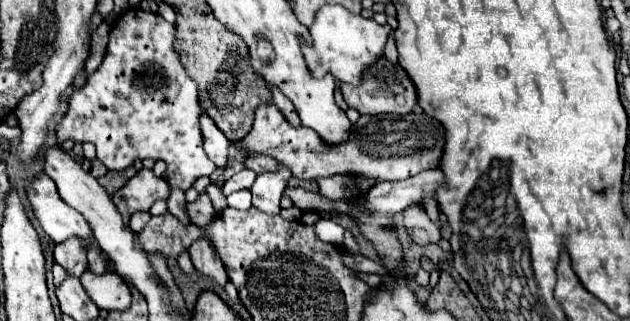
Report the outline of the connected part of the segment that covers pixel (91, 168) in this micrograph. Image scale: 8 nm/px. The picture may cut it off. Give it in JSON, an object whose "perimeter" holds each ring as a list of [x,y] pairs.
{"perimeter":[[[85,159],[83,161],[83,169],[85,169],[85,173],[89,173],[91,177],[101,177],[101,175],[105,175],[107,173],[107,169],[103,167],[103,163],[99,163],[99,159]]]}

